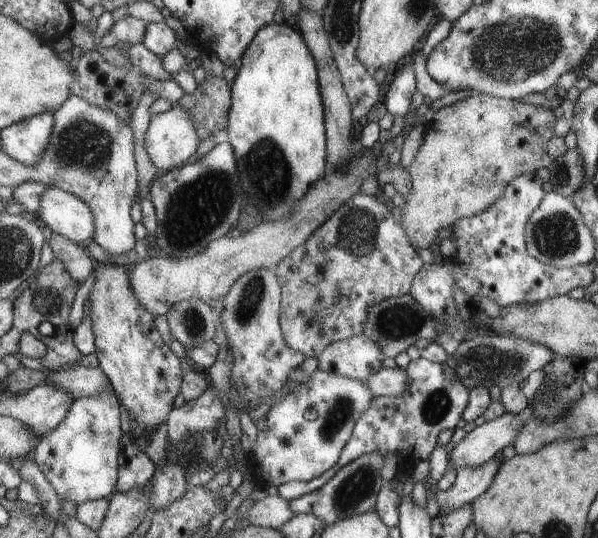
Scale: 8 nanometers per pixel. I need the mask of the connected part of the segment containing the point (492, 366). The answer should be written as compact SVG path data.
M474 334L467 340L461 340L453 354L443 362L453 368L466 388L482 385L485 387L505 387L507 384L519 383L527 378L530 372L540 370L554 358L554 353L539 342L532 342L525 338L518 338L511 334L499 334L481 337Z

